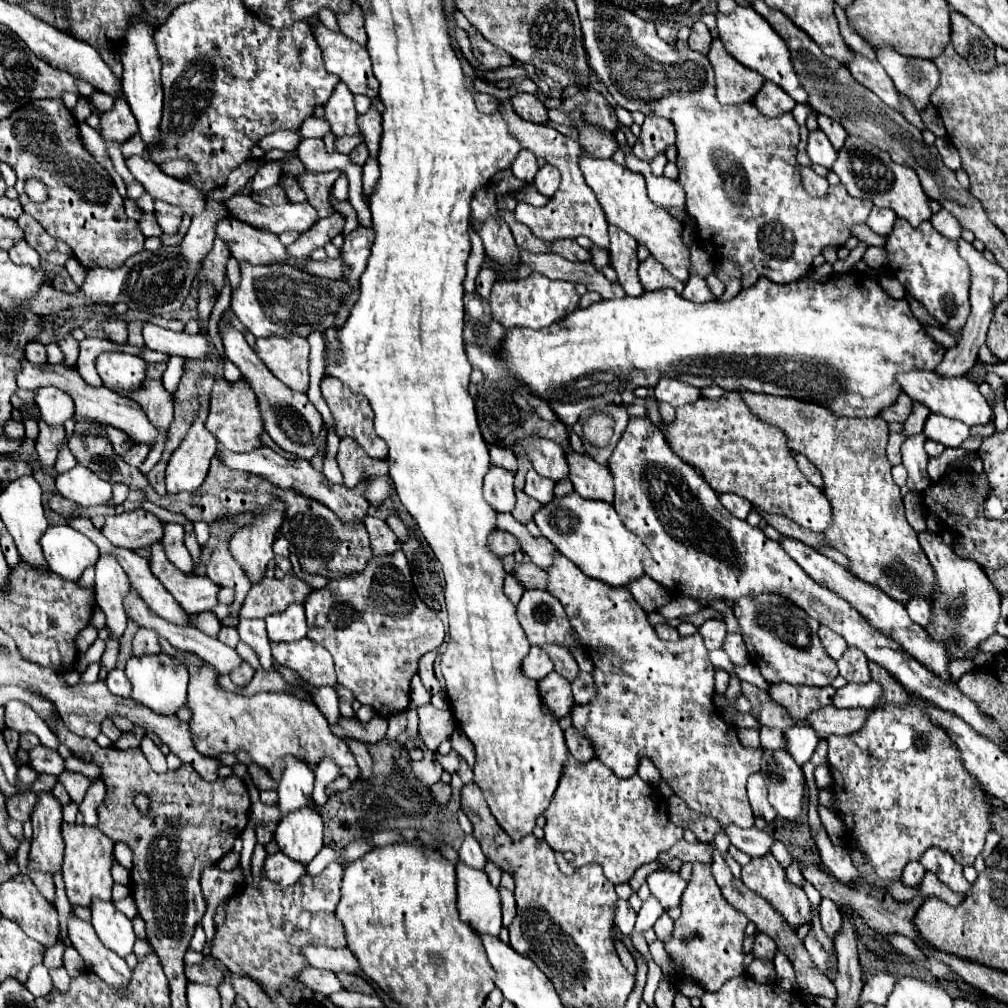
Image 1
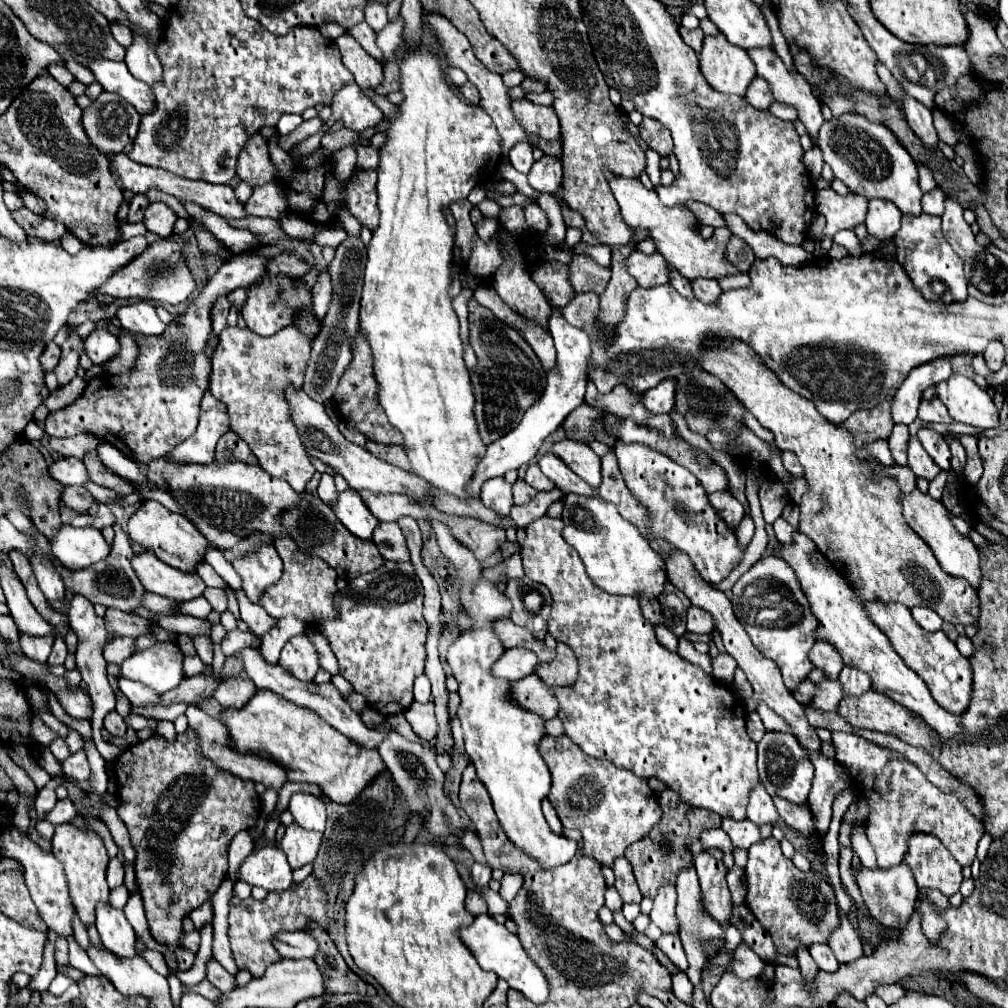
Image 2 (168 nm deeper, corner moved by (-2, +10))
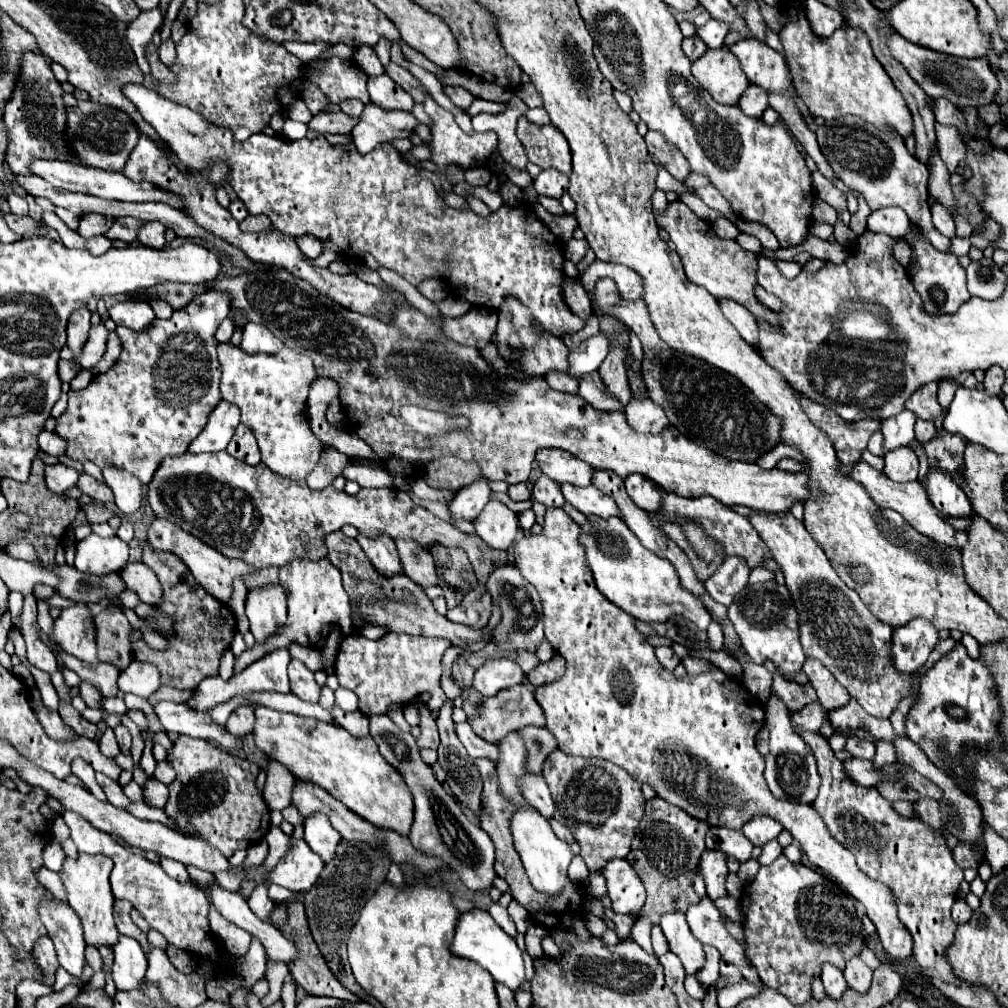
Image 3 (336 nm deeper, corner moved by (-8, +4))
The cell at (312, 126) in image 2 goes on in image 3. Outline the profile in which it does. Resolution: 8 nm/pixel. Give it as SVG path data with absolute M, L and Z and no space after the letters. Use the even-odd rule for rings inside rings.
M320 112L312 118L312 126L308 126L308 130L316 132L318 136L350 134L354 124L356 124L356 118L350 118L344 112Z

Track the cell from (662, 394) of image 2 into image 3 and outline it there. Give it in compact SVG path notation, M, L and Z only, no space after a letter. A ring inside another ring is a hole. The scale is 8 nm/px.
M632 398L624 410L624 414L630 418L632 426L640 432L660 432L664 426L668 426L668 418L662 406L656 406L650 398Z

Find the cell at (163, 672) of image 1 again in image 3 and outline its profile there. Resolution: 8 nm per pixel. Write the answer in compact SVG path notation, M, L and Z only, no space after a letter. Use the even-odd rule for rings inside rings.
M132 660L132 664L120 672L118 686L122 692L150 698L160 688L160 670L150 662Z

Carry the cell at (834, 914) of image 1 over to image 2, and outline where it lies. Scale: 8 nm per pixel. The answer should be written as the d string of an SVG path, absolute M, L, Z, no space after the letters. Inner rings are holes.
M842 918L842 924L832 932L828 944L834 950L834 956L840 960L840 964L848 964L852 960L858 960L864 954L862 940L854 932L854 928L850 926L850 922L846 918Z

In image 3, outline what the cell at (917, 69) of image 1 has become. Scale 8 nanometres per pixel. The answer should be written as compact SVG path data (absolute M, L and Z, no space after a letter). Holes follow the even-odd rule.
M882 28L888 34L888 48L894 60L898 60L906 72L914 78L914 82L930 96L930 98L946 98L958 108L980 108L994 100L994 94L998 90L998 78L992 74L986 58L958 58L950 54L932 52L924 46L916 46L908 40L904 40L900 34Z

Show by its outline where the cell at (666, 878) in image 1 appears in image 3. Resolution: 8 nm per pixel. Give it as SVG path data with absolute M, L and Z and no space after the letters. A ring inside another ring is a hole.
M664 914L660 926L670 944L670 950L682 960L686 974L696 974L704 966L704 950L702 944L692 936L686 922L686 914Z

